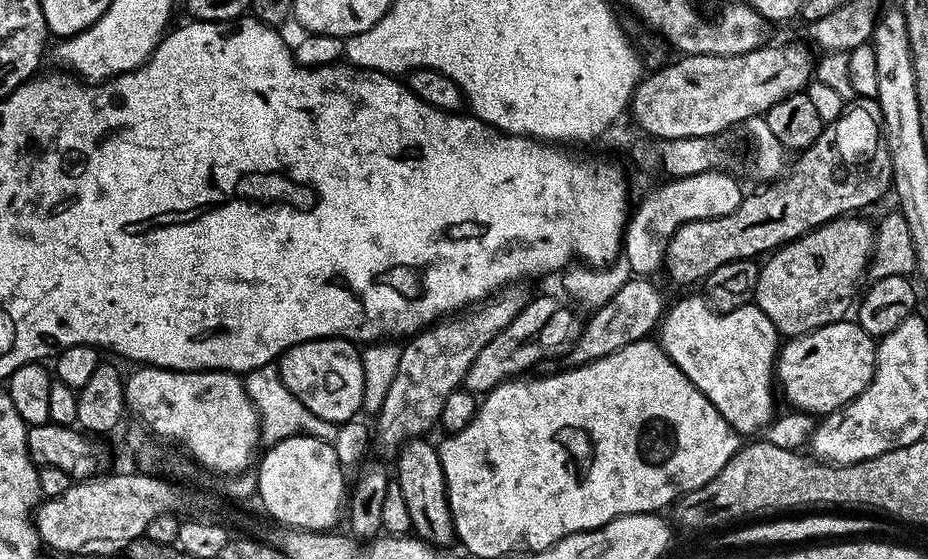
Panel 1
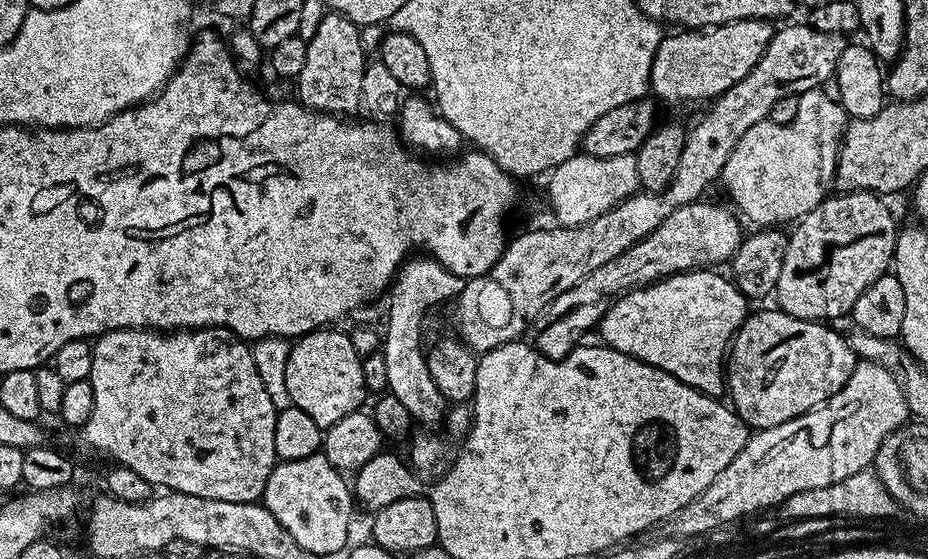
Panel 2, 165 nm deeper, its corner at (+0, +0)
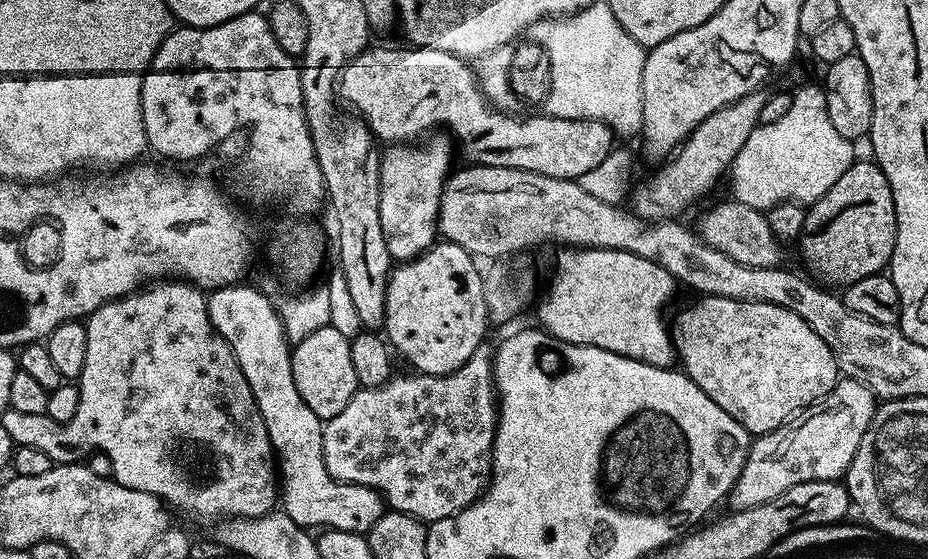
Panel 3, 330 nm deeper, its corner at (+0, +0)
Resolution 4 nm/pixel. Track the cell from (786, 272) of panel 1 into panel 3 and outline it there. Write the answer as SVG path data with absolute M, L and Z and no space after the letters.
M857 159L855 163L851 164L849 169L830 186L826 194L822 194L820 198L814 201L804 213L804 230L798 237L798 245L800 244L800 256L804 259L804 264L809 268L807 271L810 273L813 281L819 282L824 286L836 286L832 284L840 284L839 286L847 286L858 282L867 276L874 276L883 273L885 269L892 263L892 251L894 250L894 242L896 241L896 215L894 214L894 198L890 194L890 182L886 182L886 174L882 174L880 167L876 165L871 159L862 160Z

